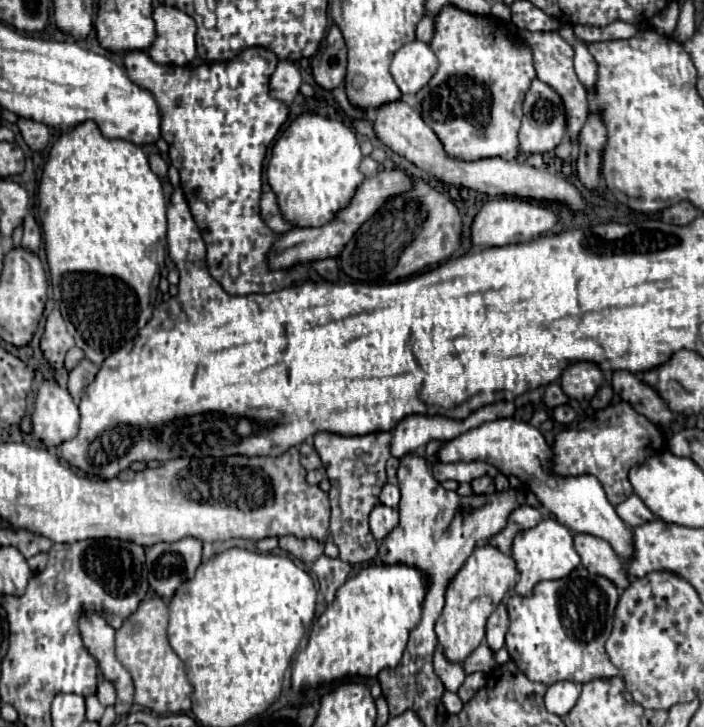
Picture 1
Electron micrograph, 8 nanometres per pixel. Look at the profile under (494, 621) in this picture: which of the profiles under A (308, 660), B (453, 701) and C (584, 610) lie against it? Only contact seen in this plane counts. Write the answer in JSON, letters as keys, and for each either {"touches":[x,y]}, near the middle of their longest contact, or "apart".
{"A":"apart","B":"apart","C":{"touches":[507,625]}}

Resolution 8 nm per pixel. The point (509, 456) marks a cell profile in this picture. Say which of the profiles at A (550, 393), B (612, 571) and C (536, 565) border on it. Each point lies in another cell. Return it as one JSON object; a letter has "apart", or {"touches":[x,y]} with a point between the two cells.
{"A":"apart","B":{"touches":[607,542]},"C":{"touches":[564,525]}}

